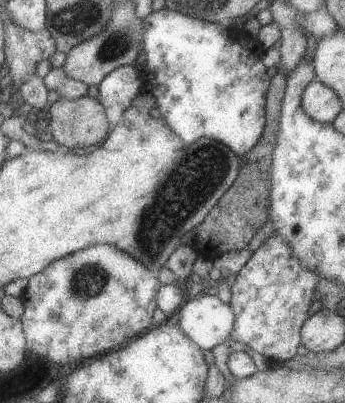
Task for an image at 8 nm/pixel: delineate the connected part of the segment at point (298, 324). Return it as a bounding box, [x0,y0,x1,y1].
[230,233,321,364]

